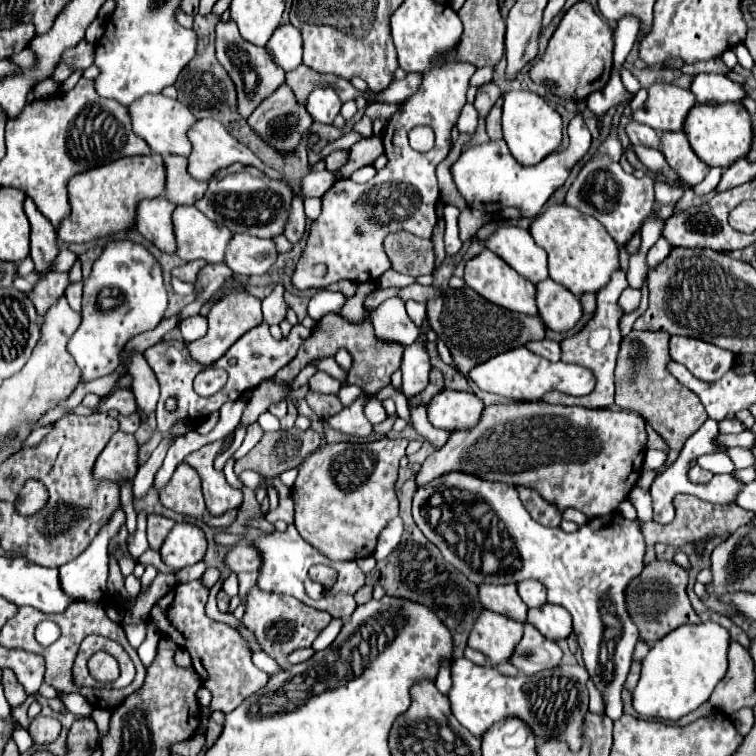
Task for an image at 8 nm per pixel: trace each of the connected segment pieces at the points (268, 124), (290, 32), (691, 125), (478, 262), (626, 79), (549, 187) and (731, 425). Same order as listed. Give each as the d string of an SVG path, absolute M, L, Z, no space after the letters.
M282 84L280 88L276 88L274 94L270 94L266 100L262 100L262 104L250 114L248 124L262 136L262 140L270 142L272 146L276 146L278 150L292 150L300 144L300 140L304 138L304 134L308 134L310 124L312 124L312 116L306 112L306 108L302 108L296 100L292 90Z
M292 24L278 26L272 38L266 44L266 50L272 54L274 62L290 72L302 64L302 38L300 30Z
M696 104L686 116L686 136L702 162L728 168L750 152L750 142L754 140L752 116L742 104Z
M490 250L480 252L476 258L466 262L466 274L464 274L466 284L476 290L482 298L490 300L492 304L498 304L506 310L522 312L526 316L538 316L538 306L536 306L536 286L528 280L524 280L518 272L514 272L500 256L496 256Z
M623 66L620 69L620 74L624 86L626 86L626 88L628 88L632 94L636 94L636 92L640 90L640 84L638 84L638 80L636 80L636 78L634 78L634 76L632 76L632 74L630 74L630 72Z
M586 100L576 102L576 106L578 106L578 114L568 124L568 136L570 136L568 150L554 152L554 154L546 156L546 160L542 160L540 164L534 164L534 166L518 164L512 158L504 140L490 140L486 144L478 144L478 146L464 150L460 154L460 158L452 164L450 172L454 176L454 184L456 184L458 192L466 200L468 208L494 214L506 206L506 208L518 208L520 218L536 218L536 214L546 204L550 194L566 182L572 166L590 148L592 136L582 120L582 110L586 108Z
M724 418L720 422L720 430L722 430L722 434L736 434L736 432L744 430L744 424L740 420L736 420L736 418L732 418L732 420Z

